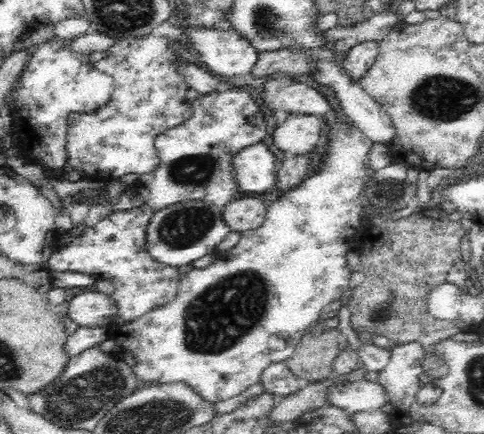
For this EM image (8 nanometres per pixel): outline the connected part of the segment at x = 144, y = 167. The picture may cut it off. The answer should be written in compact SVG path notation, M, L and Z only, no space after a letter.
M144 35L143 37L122 40L120 44L106 50L106 56L92 64L92 67L114 79L114 90L108 104L92 114L72 112L67 115L66 151L68 166L81 174L81 179L103 180L120 179L127 174L154 174L160 169L160 153L155 140L168 129L174 128L192 116L191 101L186 98L190 89L184 76L177 73L175 62L181 59L174 50L174 42L166 37Z

